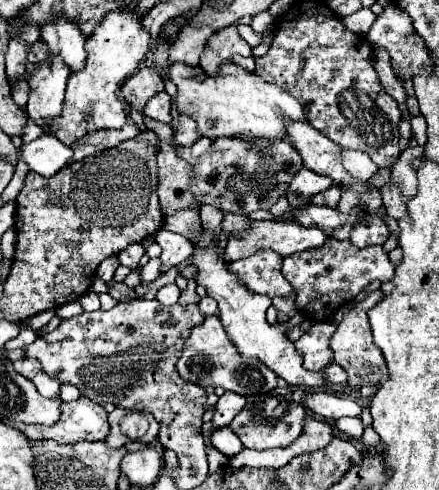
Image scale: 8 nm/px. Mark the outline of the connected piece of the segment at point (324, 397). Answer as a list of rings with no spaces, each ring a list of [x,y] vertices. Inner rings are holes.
[[[306,391],[304,407],[324,419],[340,419],[340,417],[360,417],[362,407],[346,397],[336,397],[326,391]]]

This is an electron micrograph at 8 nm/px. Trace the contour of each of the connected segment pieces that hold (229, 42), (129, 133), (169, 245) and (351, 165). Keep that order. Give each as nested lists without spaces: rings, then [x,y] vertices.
[[[236,25],[224,27],[220,31],[216,31],[206,47],[204,53],[200,57],[200,67],[208,73],[208,75],[216,75],[220,63],[230,61],[232,55],[252,55],[252,47],[238,35]]]
[[[126,123],[122,129],[100,129],[100,131],[94,131],[90,135],[84,135],[72,143],[74,161],[80,161],[80,159],[84,159],[96,151],[116,147],[116,143],[120,143],[124,139],[132,139],[138,133],[140,133],[140,129],[136,125]]]
[[[160,229],[154,235],[154,241],[162,247],[162,255],[160,255],[162,267],[160,267],[160,271],[168,271],[168,269],[180,265],[194,251],[192,243],[186,237],[178,235],[178,233],[172,233],[172,231],[164,231],[164,229]]]
[[[342,149],[342,165],[352,177],[360,181],[370,181],[370,177],[378,171],[376,163],[366,153],[354,149]]]

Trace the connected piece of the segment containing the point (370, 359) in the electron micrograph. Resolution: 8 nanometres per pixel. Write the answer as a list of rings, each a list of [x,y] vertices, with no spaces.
[[[382,291],[370,293],[364,301],[360,301],[354,309],[350,309],[344,315],[344,319],[338,323],[336,333],[332,335],[330,347],[334,351],[334,361],[348,373],[348,381],[346,383],[350,387],[358,387],[360,389],[364,385],[382,385],[388,379],[386,377],[388,375],[388,369],[386,369],[385,359],[382,351],[374,343],[372,331],[370,331],[370,323],[368,323],[368,311],[372,307],[376,307],[382,299],[384,299],[384,293]]]

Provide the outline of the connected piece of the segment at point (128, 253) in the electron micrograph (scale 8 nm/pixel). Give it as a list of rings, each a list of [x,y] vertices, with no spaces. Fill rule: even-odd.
[[[132,245],[132,247],[126,247],[124,251],[118,253],[118,259],[122,265],[130,267],[130,269],[136,269],[140,265],[140,257],[144,255],[144,249],[142,245]]]

